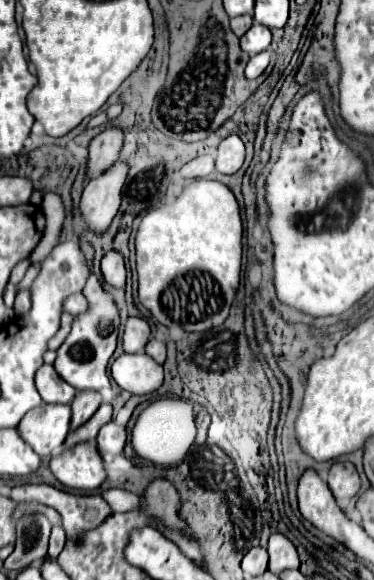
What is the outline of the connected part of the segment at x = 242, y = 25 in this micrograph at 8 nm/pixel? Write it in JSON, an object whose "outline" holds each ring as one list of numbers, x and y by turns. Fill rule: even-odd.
{"outline":[[236,16,230,20,230,26,232,26,232,32,240,38,246,34,246,30,252,26,252,22,254,22,252,16]]}

